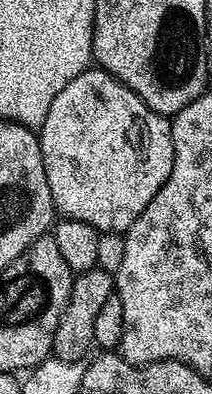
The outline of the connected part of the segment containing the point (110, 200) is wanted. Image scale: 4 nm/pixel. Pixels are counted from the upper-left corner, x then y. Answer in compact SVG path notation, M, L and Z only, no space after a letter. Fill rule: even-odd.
M88 68L80 72L73 80L69 80L69 84L65 84L65 88L61 88L61 92L57 92L53 105L50 106L49 113L45 116L45 124L37 133L41 144L41 156L45 160L45 180L49 180L49 192L53 196L56 211L62 217L81 220L100 232L108 230L125 232L128 230L133 224L133 220L137 220L137 216L141 216L141 212L145 212L145 208L149 208L149 200L153 200L153 196L157 196L157 192L161 192L161 184L165 184L165 180L169 180L169 172L173 172L173 136L171 135L170 121L164 115L153 112L141 100L141 96L137 96L137 92L133 92L128 86L121 84L108 70Z

